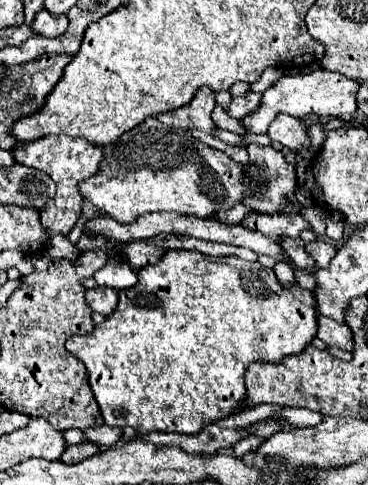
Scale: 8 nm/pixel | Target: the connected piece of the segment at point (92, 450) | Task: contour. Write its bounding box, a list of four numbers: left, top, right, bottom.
[60,443,98,465]

